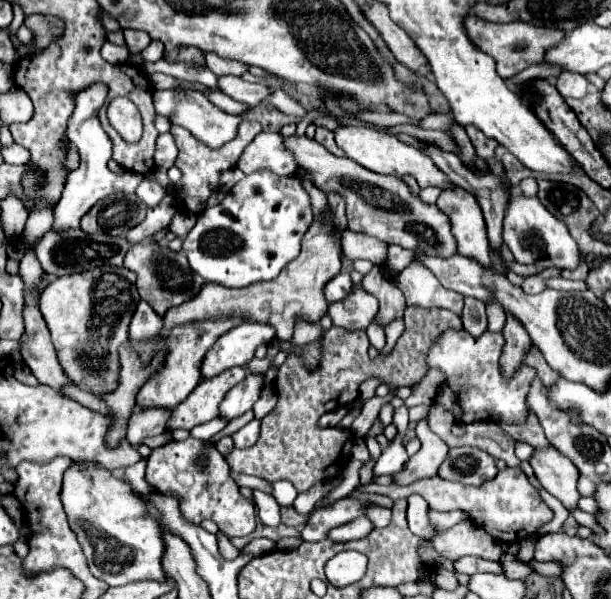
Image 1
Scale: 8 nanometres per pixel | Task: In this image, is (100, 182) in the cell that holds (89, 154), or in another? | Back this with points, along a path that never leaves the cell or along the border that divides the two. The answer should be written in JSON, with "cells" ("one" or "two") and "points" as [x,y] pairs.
{"cells":"one","points":[[97,168]]}

